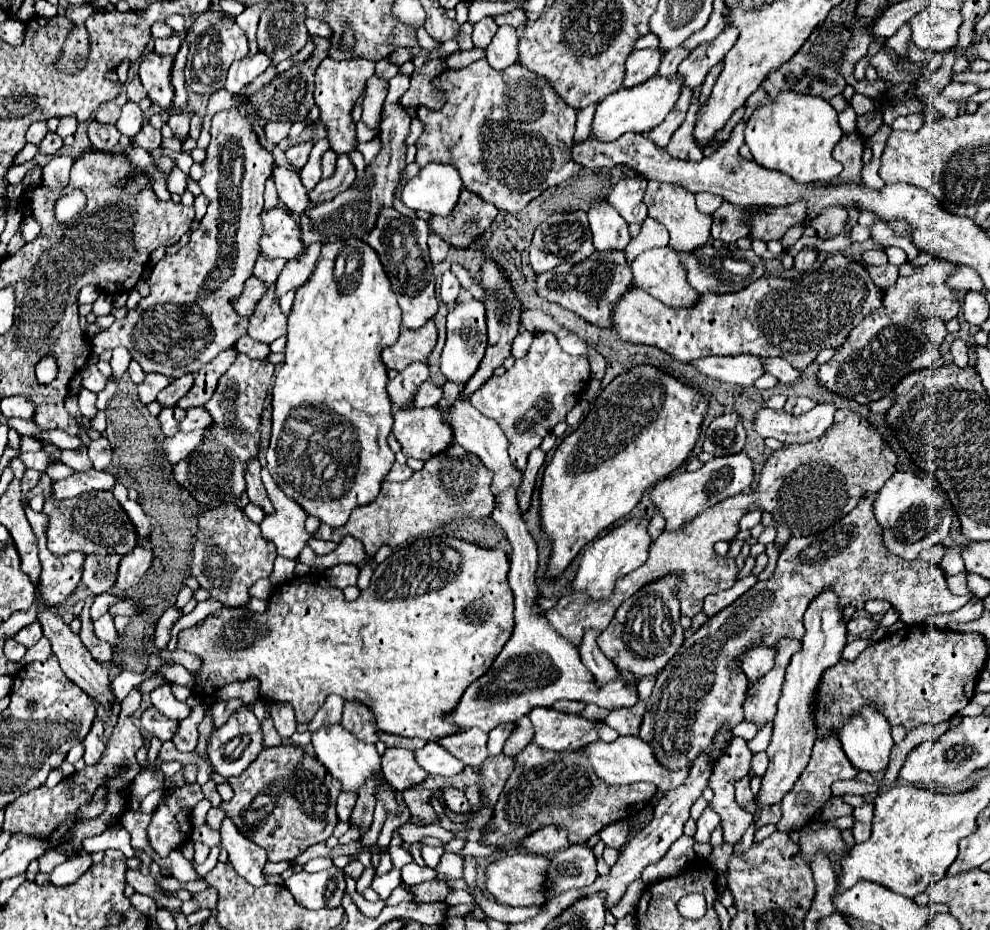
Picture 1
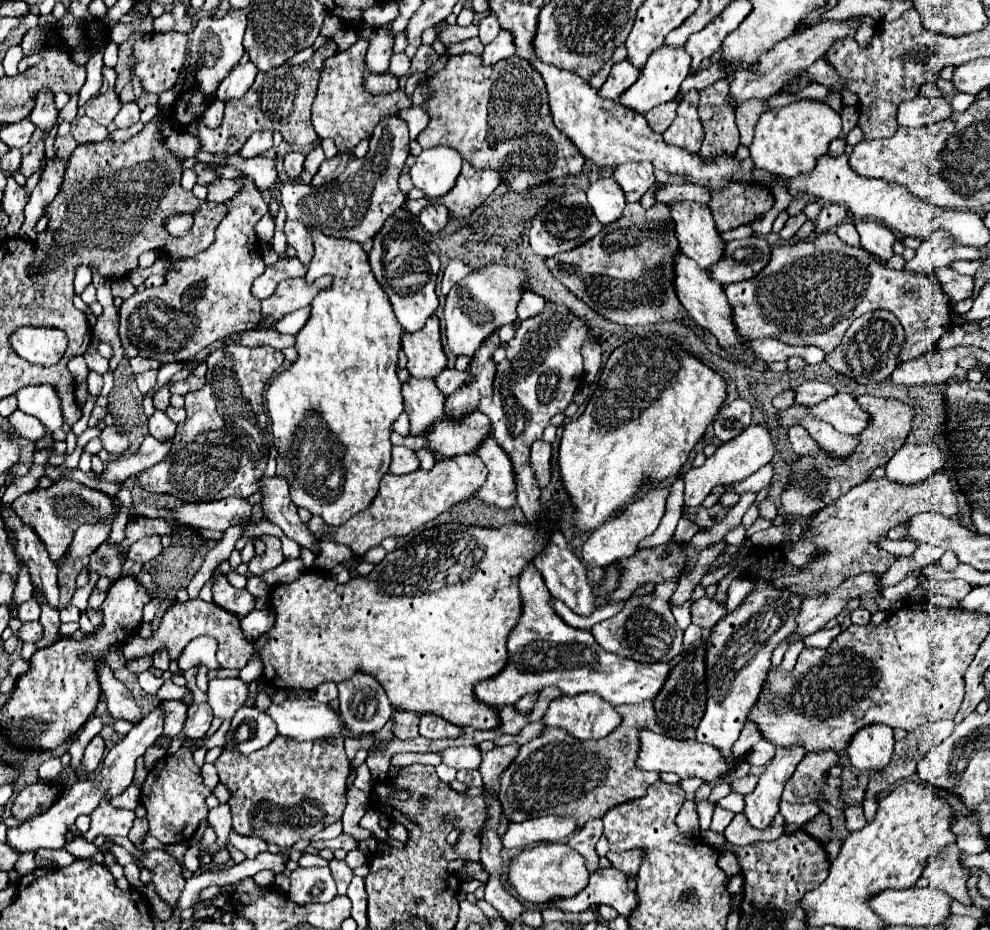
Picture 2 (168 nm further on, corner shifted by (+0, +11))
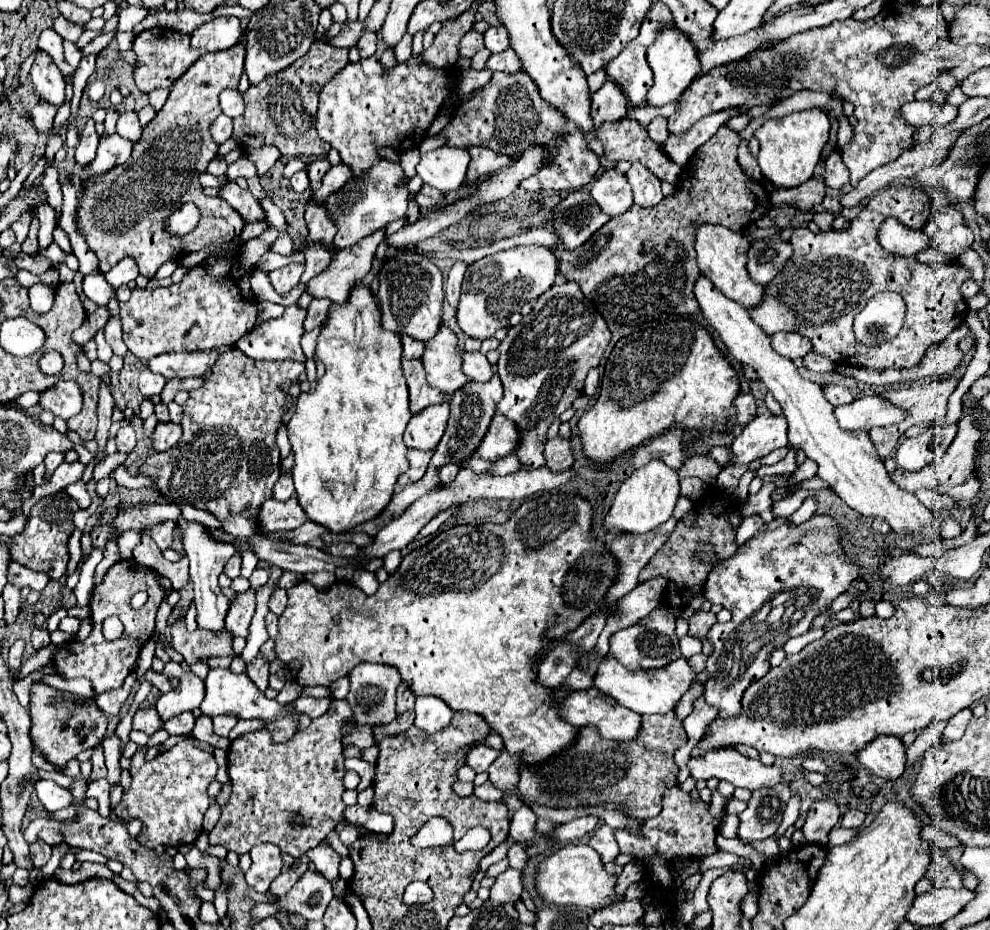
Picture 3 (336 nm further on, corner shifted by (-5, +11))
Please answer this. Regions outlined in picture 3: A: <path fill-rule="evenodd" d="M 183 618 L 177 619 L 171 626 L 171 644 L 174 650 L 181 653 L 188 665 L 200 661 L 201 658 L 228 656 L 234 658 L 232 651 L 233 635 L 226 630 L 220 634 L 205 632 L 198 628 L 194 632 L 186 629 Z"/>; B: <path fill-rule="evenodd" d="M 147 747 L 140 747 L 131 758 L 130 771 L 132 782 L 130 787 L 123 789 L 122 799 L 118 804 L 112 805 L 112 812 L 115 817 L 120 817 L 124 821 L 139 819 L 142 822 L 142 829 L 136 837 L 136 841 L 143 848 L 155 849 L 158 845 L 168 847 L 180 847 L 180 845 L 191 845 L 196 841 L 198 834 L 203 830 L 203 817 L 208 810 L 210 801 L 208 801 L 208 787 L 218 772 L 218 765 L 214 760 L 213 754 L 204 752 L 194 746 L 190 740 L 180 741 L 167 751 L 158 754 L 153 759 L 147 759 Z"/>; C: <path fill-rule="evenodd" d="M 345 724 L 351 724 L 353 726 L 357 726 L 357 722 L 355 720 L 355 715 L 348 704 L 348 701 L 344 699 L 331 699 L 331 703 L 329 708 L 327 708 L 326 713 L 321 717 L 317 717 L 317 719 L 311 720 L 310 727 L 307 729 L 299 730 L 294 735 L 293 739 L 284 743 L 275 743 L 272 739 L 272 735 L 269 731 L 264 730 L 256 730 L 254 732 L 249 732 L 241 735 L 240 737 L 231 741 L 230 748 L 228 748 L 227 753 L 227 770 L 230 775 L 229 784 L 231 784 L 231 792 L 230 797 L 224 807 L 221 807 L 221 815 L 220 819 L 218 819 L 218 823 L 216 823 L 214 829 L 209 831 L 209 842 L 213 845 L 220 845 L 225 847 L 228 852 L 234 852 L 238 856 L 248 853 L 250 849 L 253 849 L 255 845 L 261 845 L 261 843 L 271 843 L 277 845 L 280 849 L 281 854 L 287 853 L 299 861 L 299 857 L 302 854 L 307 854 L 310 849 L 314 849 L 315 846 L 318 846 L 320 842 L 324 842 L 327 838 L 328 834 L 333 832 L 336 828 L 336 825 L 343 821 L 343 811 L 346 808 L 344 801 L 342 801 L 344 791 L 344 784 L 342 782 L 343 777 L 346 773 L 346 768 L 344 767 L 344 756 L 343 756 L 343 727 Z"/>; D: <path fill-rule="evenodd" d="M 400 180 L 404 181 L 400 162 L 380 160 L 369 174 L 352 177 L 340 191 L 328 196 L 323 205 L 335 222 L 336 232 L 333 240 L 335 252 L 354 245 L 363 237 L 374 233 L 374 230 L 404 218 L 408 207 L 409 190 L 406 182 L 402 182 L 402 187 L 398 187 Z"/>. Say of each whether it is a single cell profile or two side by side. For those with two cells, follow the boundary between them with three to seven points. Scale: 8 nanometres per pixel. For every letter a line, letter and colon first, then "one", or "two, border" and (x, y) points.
A: one
B: one
C: one
D: one

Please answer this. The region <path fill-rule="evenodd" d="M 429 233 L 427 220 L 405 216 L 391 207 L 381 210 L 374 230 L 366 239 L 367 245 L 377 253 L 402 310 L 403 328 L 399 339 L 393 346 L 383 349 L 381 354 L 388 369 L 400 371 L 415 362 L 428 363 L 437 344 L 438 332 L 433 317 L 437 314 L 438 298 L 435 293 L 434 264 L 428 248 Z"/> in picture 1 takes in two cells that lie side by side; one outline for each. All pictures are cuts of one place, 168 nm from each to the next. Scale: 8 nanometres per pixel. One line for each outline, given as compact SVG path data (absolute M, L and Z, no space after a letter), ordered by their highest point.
M394 207L381 210L374 230L367 236L366 243L375 250L383 265L391 289L402 310L402 327L418 330L433 320L438 309L438 298L435 293L436 276L430 260L428 237L430 227L427 220L408 217Z
M428 320L418 330L402 328L397 342L382 350L384 364L388 369L400 371L415 362L428 363L437 344L437 333L434 320Z

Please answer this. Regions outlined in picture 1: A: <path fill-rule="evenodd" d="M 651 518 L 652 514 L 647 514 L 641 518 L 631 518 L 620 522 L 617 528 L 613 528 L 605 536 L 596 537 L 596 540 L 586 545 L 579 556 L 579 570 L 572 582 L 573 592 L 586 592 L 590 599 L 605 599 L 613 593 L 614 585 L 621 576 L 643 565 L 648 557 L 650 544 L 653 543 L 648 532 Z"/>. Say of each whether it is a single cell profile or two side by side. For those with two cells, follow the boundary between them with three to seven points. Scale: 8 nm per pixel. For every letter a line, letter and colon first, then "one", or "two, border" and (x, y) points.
A: one

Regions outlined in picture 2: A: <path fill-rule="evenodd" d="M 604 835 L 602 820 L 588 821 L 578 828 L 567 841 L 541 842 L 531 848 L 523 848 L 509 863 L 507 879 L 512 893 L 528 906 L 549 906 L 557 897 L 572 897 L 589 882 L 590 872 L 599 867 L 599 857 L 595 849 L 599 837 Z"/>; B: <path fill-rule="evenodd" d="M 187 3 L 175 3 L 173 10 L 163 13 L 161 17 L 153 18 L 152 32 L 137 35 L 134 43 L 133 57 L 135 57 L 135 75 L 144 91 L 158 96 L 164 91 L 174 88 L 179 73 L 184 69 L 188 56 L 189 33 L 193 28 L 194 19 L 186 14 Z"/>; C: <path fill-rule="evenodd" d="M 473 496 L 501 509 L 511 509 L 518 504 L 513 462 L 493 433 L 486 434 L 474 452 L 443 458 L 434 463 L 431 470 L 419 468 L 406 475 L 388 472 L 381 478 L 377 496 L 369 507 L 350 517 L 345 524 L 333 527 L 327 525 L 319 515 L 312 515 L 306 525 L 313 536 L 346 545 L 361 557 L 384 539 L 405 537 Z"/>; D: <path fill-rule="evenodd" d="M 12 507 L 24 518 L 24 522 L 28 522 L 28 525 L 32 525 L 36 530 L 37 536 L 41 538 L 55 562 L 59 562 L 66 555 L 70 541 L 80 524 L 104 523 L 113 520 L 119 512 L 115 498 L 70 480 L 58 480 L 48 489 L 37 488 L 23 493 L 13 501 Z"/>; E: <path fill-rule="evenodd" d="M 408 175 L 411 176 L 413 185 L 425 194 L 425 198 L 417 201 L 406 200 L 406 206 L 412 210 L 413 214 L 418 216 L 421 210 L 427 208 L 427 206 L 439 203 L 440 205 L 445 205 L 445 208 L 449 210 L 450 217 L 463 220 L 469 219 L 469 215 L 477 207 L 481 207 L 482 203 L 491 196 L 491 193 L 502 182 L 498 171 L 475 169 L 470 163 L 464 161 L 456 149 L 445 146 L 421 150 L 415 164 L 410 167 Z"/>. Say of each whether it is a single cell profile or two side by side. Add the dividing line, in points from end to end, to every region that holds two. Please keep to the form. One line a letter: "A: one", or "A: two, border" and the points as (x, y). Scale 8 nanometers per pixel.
A: two, border (567, 841), (568, 845), (583, 859), (586, 868), (590, 871)
B: two, border (152, 32), (182, 31), (188, 34)
C: two, border (474, 451), (487, 470), (484, 482), (474, 496)
D: one
E: two, border (464, 161), (454, 185), (445, 194), (425, 198)

